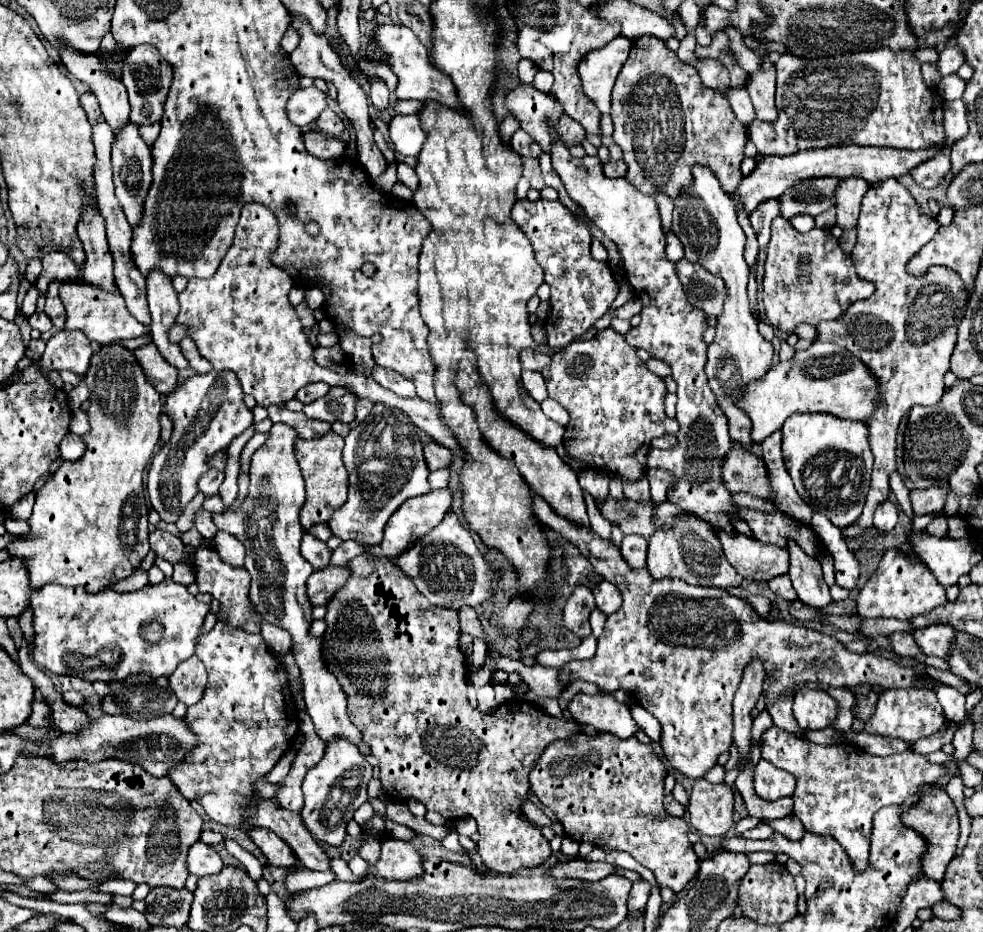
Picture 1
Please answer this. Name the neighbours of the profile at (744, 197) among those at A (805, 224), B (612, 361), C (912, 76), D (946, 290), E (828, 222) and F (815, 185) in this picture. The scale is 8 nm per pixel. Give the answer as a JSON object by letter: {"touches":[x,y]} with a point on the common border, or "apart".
{"A":"apart","B":"apart","C":{"touches":[855,146]},"D":{"touches":[883,179]},"E":"apart","F":{"touches":[807,179]}}

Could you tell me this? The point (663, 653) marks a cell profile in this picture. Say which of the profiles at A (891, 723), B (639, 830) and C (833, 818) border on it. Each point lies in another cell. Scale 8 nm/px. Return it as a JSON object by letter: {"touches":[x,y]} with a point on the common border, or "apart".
{"A":{"touches":[908,687]},"B":{"touches":[665,761]},"C":{"touches":[787,731]}}

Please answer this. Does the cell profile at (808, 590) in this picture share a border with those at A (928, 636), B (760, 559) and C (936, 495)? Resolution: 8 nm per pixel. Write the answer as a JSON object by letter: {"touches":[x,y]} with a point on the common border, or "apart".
{"A":"apart","B":{"touches":[788,559]},"C":"apart"}

